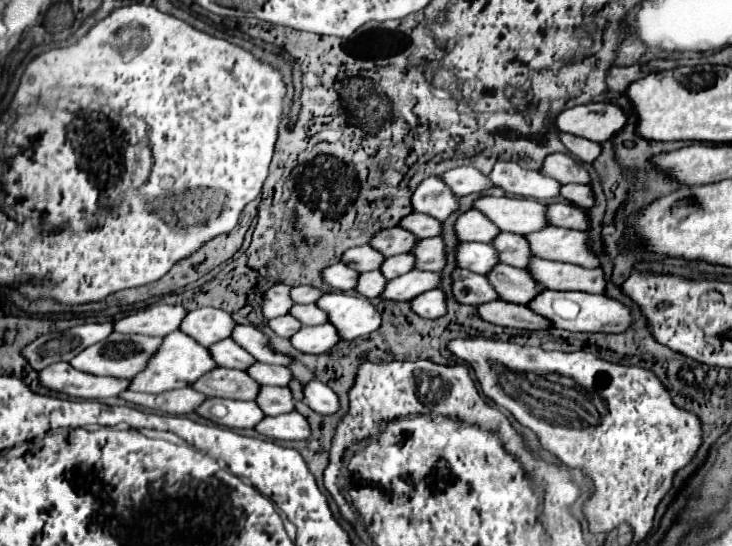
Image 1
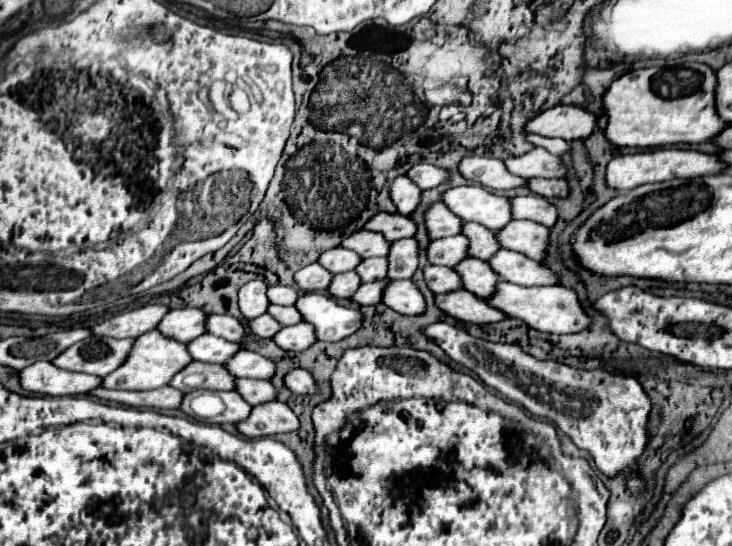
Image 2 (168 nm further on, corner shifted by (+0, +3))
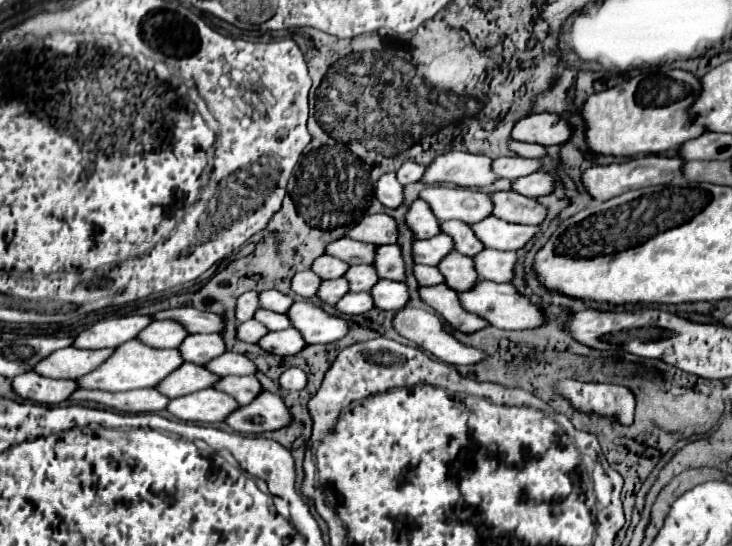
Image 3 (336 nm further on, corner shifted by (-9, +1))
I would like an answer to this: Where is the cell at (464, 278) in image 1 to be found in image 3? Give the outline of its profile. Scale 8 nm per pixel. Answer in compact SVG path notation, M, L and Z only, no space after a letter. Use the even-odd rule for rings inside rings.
M414 266L414 276L418 280L420 286L436 286L440 282L444 282L444 276L440 276L440 270L436 270L434 266Z

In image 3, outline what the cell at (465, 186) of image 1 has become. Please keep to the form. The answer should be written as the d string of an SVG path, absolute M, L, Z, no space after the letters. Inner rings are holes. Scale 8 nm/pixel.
M404 162L402 168L396 172L400 184L414 184L414 182L420 182L420 178L424 176L424 170L426 166L422 164L416 164L416 162Z

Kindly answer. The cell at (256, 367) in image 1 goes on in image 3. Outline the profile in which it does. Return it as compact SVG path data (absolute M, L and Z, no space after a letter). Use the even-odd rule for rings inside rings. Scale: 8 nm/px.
M224 352L220 358L214 358L212 362L206 364L206 368L218 376L250 376L256 374L256 364L236 352Z

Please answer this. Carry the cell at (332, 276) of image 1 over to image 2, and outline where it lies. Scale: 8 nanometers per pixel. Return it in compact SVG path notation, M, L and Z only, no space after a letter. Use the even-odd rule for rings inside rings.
M313 262L295 272L295 284L305 292L325 292L327 284L331 284L331 272Z

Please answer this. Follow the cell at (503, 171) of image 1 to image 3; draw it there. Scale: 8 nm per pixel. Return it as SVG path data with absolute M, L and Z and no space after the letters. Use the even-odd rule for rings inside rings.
M448 152L438 156L426 170L422 182L454 182L458 186L480 188L490 186L498 178L492 174L492 160L488 156L470 152Z

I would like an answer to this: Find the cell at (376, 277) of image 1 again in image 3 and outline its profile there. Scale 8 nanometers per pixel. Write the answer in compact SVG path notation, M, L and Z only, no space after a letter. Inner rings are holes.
M336 278L336 280L324 280L320 290L318 290L318 296L326 304L334 306L346 292L348 292L348 280L346 278Z

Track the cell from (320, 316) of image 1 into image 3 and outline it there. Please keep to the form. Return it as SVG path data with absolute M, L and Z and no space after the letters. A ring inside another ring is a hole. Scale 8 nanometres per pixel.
M260 308L260 310L254 314L254 318L256 318L258 322L262 322L268 330L286 330L286 328L292 326L288 314L280 314L280 312L264 310L264 308Z

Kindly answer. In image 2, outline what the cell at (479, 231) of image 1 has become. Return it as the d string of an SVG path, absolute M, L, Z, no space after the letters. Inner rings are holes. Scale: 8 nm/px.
M435 202L425 210L425 228L429 240L455 236L461 232L461 220L457 216L451 216L447 208L443 208L443 202Z

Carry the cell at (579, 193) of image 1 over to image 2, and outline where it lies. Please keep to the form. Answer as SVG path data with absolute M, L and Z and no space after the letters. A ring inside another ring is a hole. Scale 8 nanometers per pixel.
M531 178L525 186L543 198L563 198L569 194L567 182L563 178Z

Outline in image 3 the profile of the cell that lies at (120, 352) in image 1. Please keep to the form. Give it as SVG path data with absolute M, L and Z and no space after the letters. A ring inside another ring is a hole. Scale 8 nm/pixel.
M64 348L52 352L48 358L36 364L36 372L44 374L48 378L82 378L84 374L90 374L108 358L112 350L80 350L80 348Z

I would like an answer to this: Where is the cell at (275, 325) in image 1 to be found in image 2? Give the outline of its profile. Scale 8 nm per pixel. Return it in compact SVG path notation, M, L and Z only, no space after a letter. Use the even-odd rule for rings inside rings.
M267 314L249 320L249 330L251 330L251 334L255 334L255 336L259 336L259 338L271 338L279 328L281 328L281 326L275 324L275 320L271 320L271 316L267 316Z

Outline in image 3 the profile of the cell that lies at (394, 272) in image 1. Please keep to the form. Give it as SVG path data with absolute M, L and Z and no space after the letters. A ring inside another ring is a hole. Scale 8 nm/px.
M360 264L346 272L346 280L350 282L350 292L368 292L380 278L372 264Z

